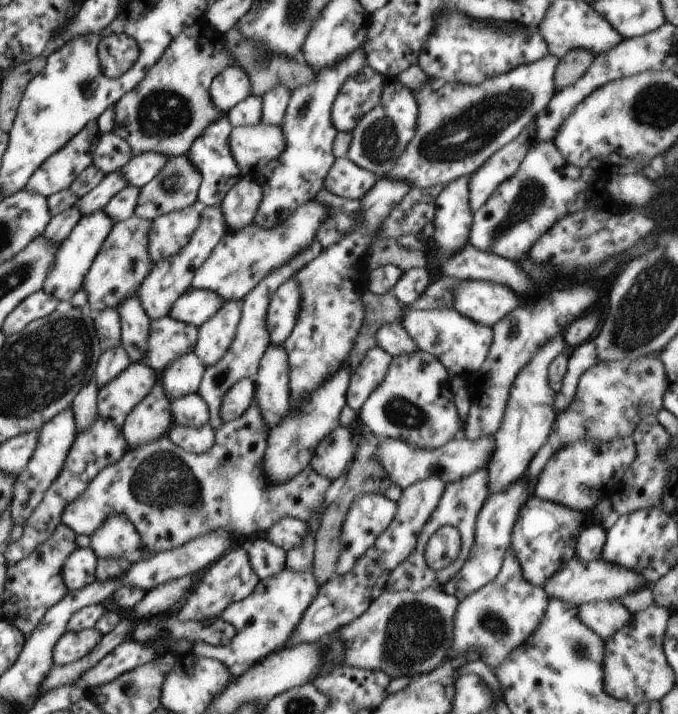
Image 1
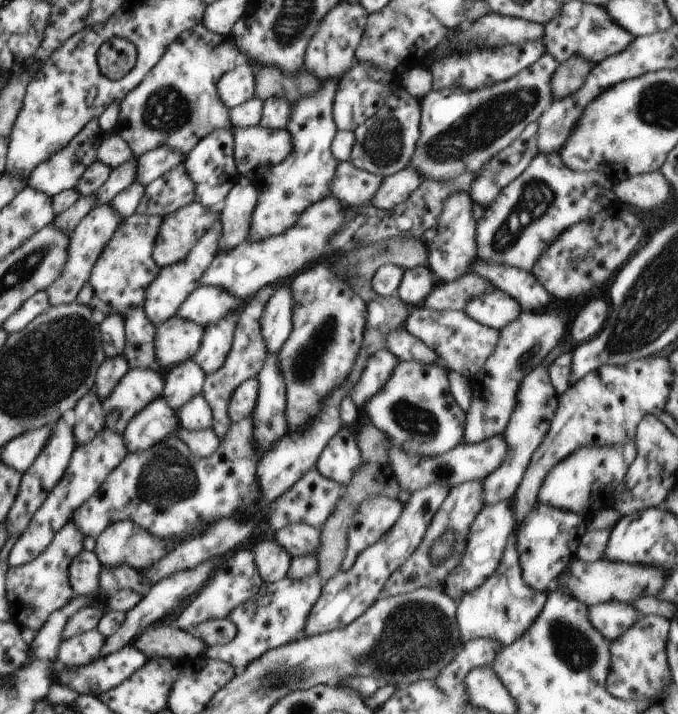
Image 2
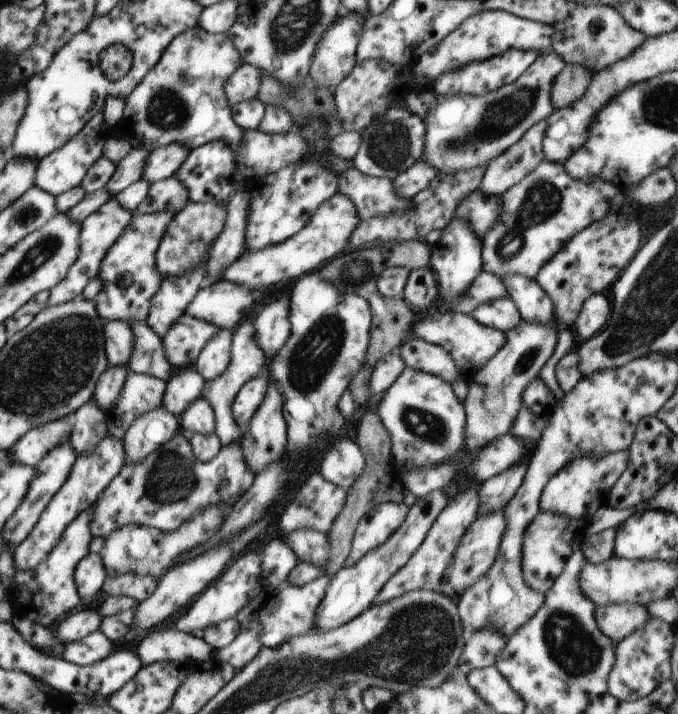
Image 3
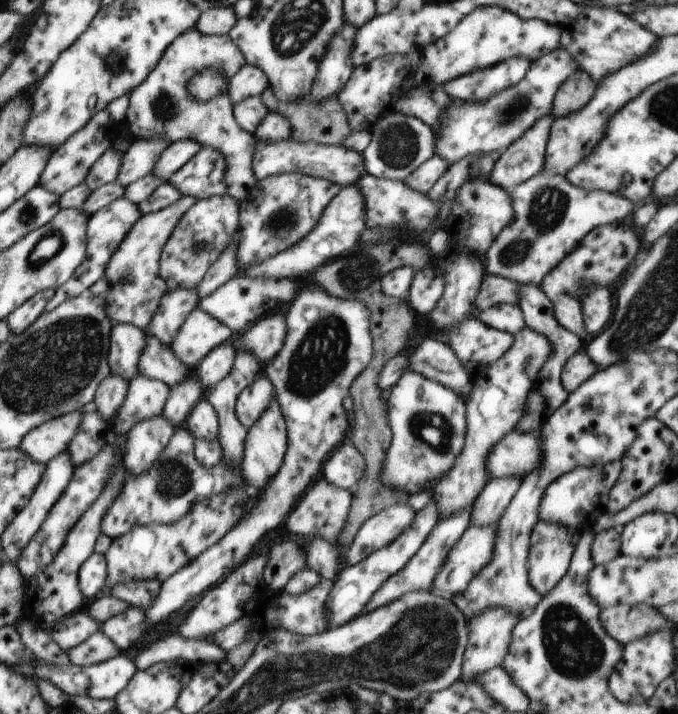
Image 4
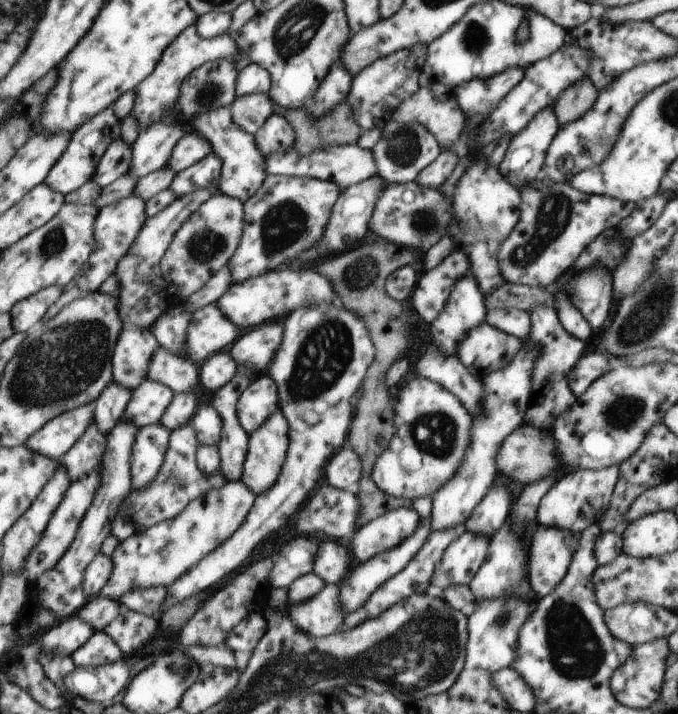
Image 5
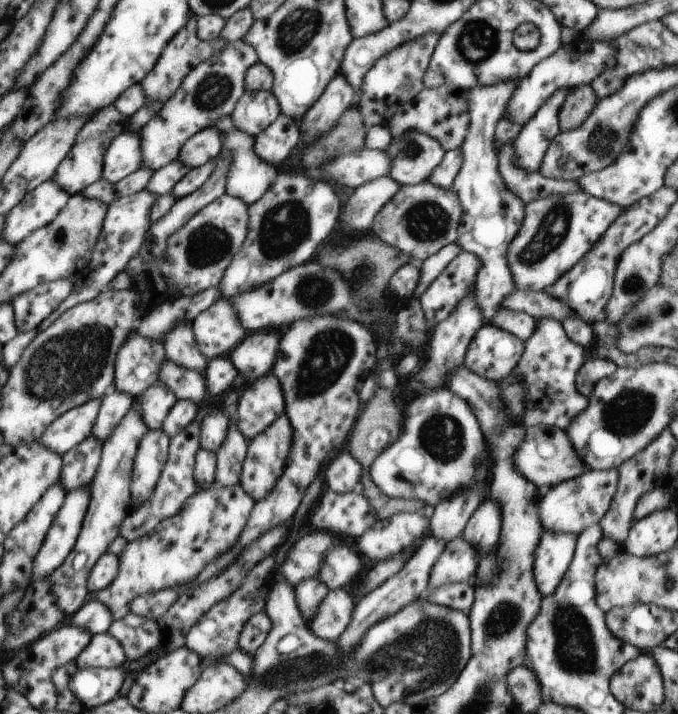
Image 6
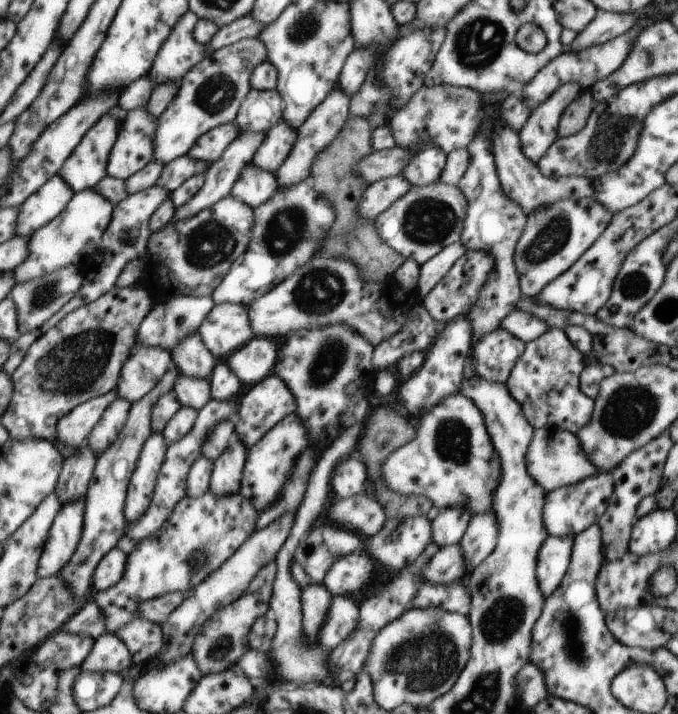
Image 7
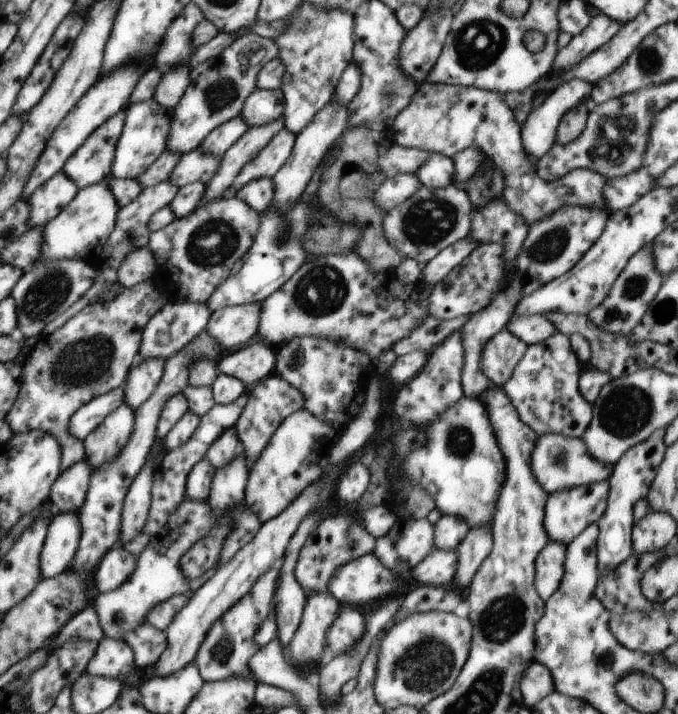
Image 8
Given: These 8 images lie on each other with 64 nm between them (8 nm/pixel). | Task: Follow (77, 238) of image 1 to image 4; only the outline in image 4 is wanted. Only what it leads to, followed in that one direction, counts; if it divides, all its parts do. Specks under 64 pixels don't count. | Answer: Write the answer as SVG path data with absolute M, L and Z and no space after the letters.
M126 197L116 199L108 206L97 210L91 214L87 222L87 253L83 263L78 266L69 281L66 281L55 292L55 296L48 301L45 312L52 312L58 308L66 299L77 297L85 290L88 290L97 280L105 276L105 270L110 262L111 256L117 248L124 242L126 235L132 230L133 225L142 216L138 205L129 201Z

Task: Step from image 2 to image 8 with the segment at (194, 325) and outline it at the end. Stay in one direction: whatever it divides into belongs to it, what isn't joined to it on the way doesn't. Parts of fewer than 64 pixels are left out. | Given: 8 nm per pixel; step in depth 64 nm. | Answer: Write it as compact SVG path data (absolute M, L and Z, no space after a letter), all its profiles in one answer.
M260 301L214 311L204 331L209 332L209 337L219 344L219 349L225 354L244 348L258 339L262 303Z

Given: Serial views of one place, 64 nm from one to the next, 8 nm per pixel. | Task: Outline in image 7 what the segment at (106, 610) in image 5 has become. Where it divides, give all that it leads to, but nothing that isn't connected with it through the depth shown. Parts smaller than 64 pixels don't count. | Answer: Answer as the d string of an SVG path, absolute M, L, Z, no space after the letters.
M87 602L66 621L62 630L68 634L90 637L94 640L107 632L103 612L94 602Z

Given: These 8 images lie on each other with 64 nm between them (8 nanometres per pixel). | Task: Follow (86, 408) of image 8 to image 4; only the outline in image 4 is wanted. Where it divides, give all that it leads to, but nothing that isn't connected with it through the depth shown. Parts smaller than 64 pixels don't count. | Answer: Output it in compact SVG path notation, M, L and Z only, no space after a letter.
M83 410L60 415L49 420L25 436L20 448L33 461L47 463L66 452L78 427L81 425Z

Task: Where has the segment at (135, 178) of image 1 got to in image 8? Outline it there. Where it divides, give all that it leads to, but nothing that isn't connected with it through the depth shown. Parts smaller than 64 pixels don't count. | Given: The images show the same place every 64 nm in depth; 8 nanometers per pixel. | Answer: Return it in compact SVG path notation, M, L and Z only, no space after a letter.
M242 115L227 120L224 124L217 126L201 142L198 149L222 157L223 154L249 129L248 123Z

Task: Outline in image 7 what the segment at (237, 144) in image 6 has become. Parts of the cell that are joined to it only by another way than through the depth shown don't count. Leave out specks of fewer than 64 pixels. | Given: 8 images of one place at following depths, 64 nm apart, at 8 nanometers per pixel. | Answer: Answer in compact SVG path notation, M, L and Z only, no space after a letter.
M252 164L246 165L231 190L231 195L255 209L279 188L275 174L268 174Z

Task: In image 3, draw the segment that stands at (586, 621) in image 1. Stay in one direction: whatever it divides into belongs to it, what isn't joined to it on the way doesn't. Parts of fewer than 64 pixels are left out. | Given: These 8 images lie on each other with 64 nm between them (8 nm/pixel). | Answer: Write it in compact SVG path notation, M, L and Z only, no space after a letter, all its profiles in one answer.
M614 603L595 610L598 628L616 644L644 627L652 618L645 605Z

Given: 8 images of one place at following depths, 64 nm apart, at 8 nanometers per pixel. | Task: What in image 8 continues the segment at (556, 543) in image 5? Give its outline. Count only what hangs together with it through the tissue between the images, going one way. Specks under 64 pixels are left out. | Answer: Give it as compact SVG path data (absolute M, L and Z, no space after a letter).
M548 542L536 560L536 592L546 602L560 586L564 576L565 544Z

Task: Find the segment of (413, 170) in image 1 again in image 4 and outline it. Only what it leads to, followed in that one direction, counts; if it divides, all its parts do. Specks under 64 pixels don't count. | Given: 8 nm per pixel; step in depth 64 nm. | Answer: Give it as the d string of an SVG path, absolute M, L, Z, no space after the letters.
M560 47L532 61L524 78L519 80L518 84L508 87L489 101L483 103L462 103L462 106L458 106L458 108L456 108L456 102L454 102L443 113L441 127L434 129L435 155L444 157L449 162L449 166L451 166L470 155L488 154L492 151L505 151L508 145L512 144L513 140L520 138L524 134L524 131L528 130L541 116L550 114L558 89L576 70L580 70L580 68L574 55L570 51Z

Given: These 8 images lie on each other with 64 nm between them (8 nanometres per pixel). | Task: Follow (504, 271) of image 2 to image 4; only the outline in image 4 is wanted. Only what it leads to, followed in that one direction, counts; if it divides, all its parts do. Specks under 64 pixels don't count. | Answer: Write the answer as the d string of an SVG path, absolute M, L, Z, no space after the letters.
M530 285L522 286L522 292L520 292L520 294L520 308L522 308L522 312L524 312L523 317L526 326L534 332L545 336L551 344L550 356L544 361L544 366L540 368L540 372L537 374L534 390L538 390L538 392L546 398L548 414L552 414L554 410L564 405L569 397L569 392L564 388L560 374L562 374L562 370L564 370L564 364L567 364L570 358L582 348L582 338L566 330L559 322L556 322L554 310L552 310L552 302L546 298L546 294L544 294L540 288Z

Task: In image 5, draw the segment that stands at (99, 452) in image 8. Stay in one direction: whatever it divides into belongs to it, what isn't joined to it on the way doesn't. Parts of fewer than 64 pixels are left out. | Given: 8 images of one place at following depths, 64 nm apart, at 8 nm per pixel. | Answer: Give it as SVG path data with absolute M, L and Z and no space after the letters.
M110 382L101 395L94 401L95 415L93 422L104 435L116 426L122 418L131 399L131 390L122 385Z

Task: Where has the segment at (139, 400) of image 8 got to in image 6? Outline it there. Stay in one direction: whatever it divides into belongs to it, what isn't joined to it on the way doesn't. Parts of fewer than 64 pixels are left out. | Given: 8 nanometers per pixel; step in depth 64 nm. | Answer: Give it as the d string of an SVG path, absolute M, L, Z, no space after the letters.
M134 330L118 351L112 390L139 397L148 387L160 382L160 371L166 361L162 342L144 338Z

